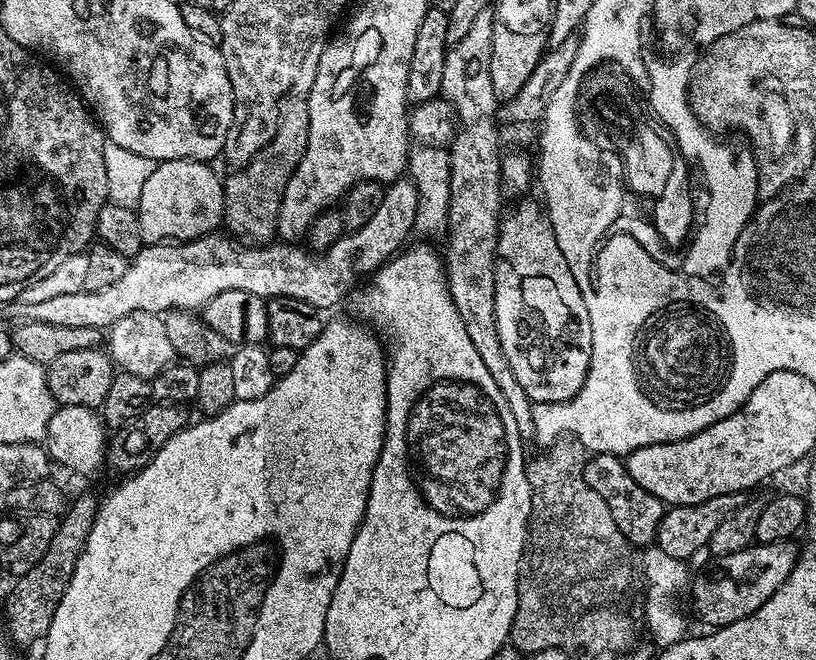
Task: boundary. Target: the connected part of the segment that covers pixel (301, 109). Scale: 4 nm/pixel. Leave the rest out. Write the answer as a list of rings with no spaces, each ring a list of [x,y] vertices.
[[[304,98],[289,100],[280,114],[280,125],[258,154],[244,168],[233,171],[224,185],[223,227],[233,237],[252,246],[267,244],[277,235],[276,219],[282,206],[282,194],[286,194],[286,182],[296,172],[298,162],[306,154],[306,146],[312,138],[312,110]]]

